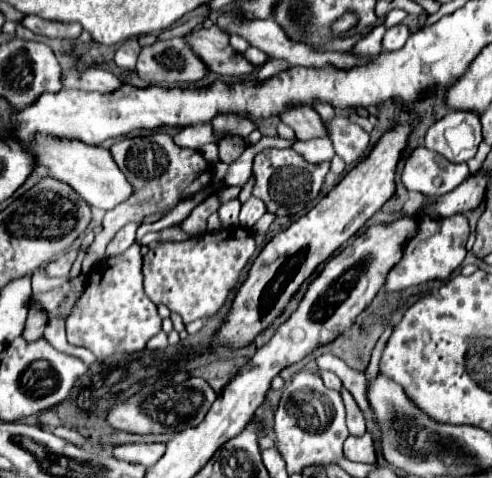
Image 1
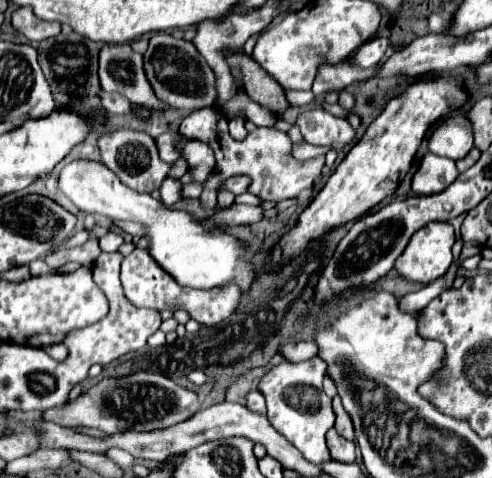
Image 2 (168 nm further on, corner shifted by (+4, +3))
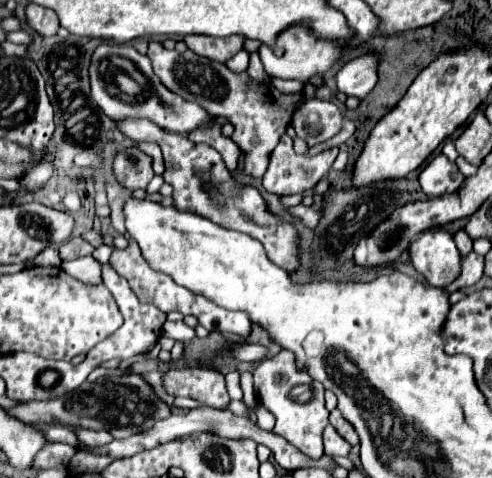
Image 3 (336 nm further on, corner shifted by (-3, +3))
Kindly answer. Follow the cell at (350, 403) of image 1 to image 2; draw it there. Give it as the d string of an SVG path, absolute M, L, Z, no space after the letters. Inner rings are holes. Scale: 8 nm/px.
M335 396L335 398L333 398L333 410L335 410L335 416L337 416L337 420L335 420L335 428L337 428L337 432L339 432L343 438L353 440L353 438L355 438L353 422L351 422L347 410L341 406L341 396Z

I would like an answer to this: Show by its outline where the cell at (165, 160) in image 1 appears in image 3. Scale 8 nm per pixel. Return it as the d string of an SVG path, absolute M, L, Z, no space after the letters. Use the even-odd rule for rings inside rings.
M130 146L130 148L116 154L114 176L128 190L146 188L146 184L154 176L152 158L144 152L140 152L136 146Z

